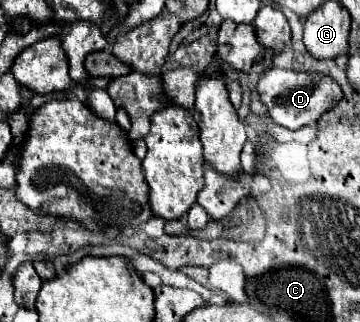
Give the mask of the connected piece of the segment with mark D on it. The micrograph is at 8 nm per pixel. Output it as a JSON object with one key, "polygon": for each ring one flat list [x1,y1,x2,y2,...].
{"polygon":[[272,67,268,73,264,73,256,83,256,89,270,111,270,119,288,129,300,129,304,125,316,123,328,109,332,109,344,97,340,85,330,75,278,67]]}

